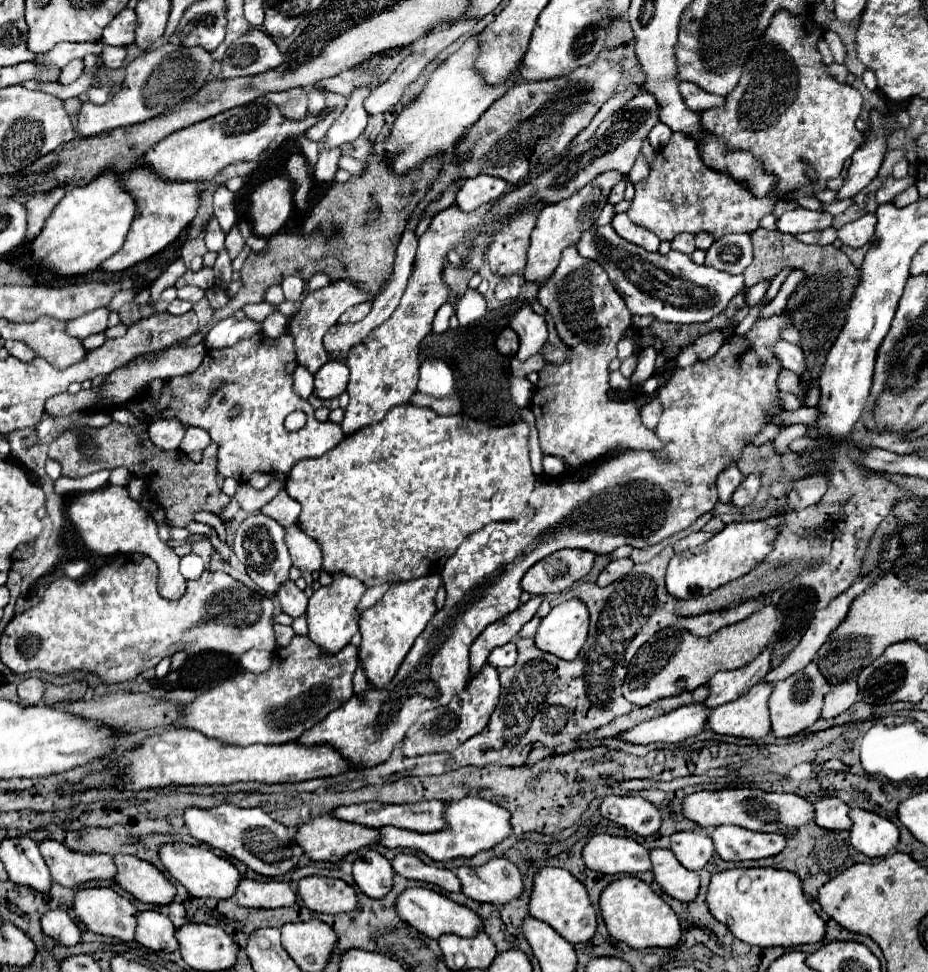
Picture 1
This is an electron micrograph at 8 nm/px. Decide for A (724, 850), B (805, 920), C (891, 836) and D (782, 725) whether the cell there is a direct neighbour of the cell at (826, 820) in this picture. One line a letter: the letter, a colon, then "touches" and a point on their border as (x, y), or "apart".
A: apart
B: apart
C: touches (849, 819)
D: apart

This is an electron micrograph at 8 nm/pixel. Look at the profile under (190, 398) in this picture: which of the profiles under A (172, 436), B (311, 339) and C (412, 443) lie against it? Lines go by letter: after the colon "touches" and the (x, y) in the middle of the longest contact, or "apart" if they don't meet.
A: touches (169, 416)
B: touches (293, 347)
C: touches (317, 457)

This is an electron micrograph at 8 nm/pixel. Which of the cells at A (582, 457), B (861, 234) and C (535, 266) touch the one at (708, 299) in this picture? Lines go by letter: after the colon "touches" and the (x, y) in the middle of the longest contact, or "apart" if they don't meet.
A: touches (608, 278)
B: apart
C: touches (582, 233)

